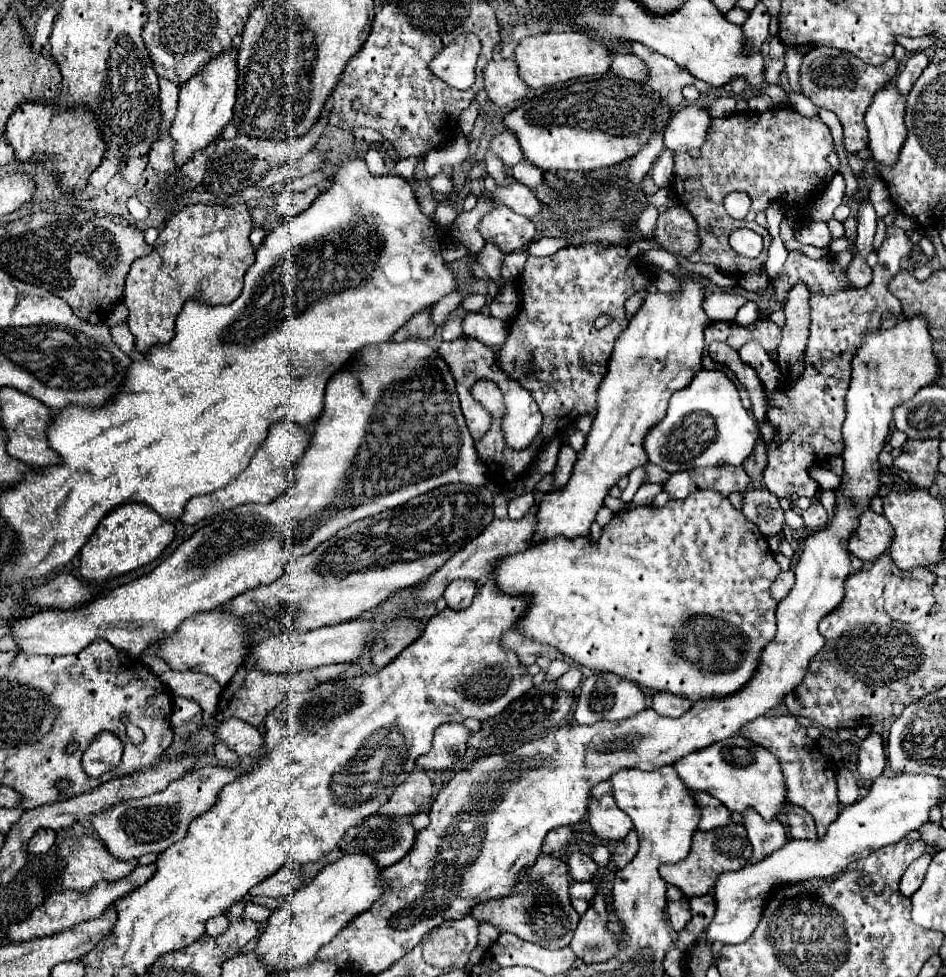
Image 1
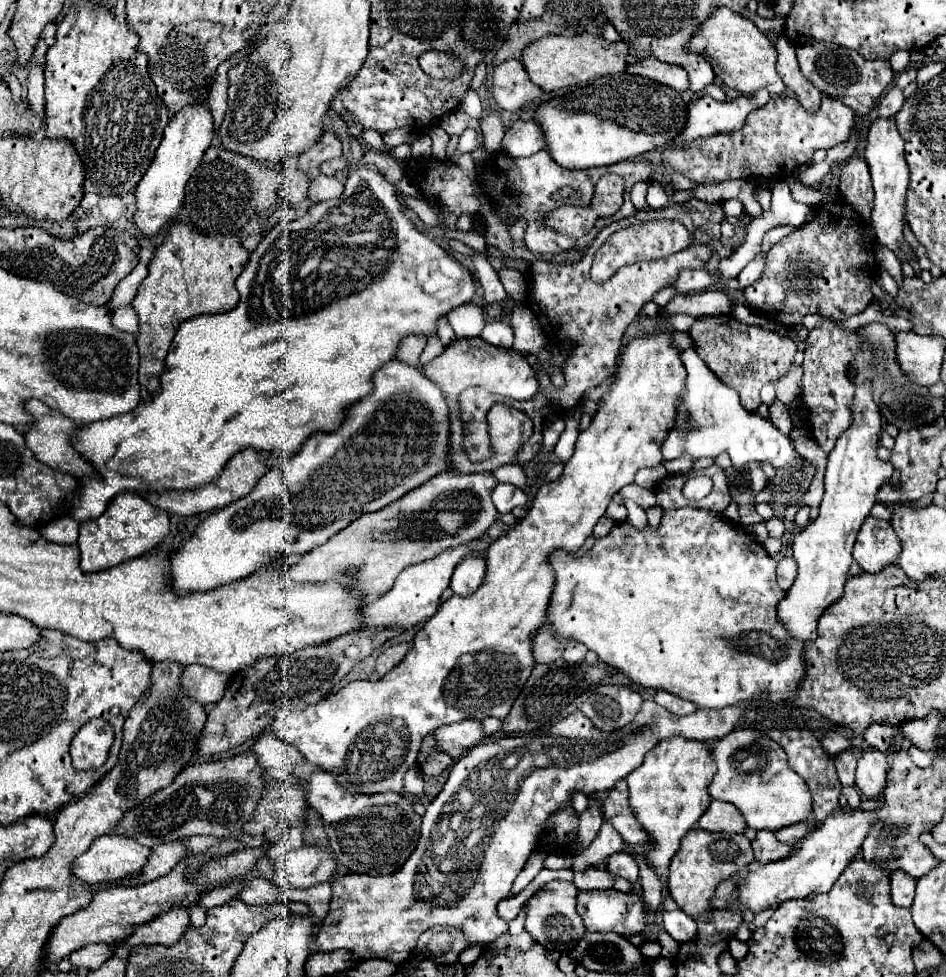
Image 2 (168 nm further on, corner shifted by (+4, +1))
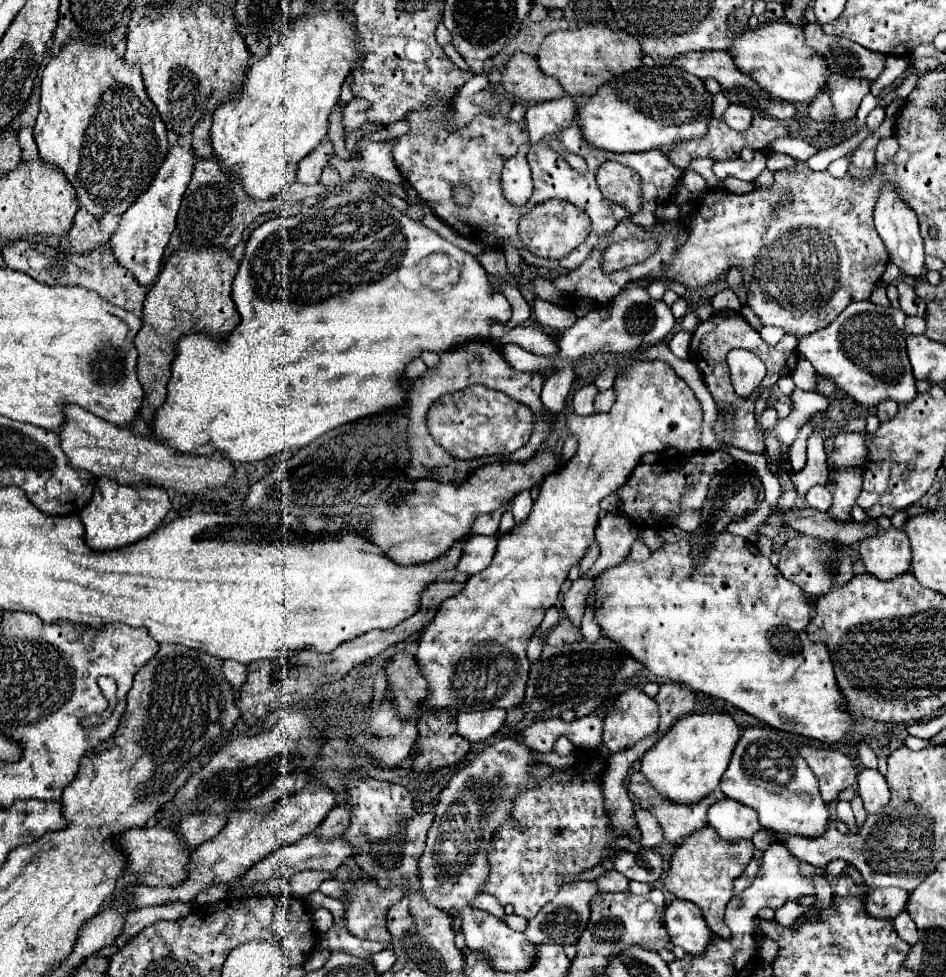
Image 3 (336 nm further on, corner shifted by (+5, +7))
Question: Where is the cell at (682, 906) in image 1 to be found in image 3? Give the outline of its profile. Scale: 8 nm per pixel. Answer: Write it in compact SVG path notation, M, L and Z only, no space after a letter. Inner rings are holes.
M674 900L668 904L664 924L670 932L672 944L684 948L686 954L702 956L714 936L714 932L704 922L702 910L686 900Z

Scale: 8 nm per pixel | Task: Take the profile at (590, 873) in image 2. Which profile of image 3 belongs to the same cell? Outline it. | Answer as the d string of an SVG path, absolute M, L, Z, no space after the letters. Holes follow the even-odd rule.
M606 870L606 874L596 880L596 884L600 884L602 892L626 892L628 882L630 880L626 880L624 874L620 874L616 870Z

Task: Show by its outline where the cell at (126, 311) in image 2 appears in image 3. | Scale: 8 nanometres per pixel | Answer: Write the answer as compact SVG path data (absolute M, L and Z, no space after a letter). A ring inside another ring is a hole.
M188 144L170 148L166 162L160 166L160 170L158 170L152 186L148 188L148 192L144 192L136 200L136 204L132 204L122 214L118 228L110 236L108 244L110 244L110 250L116 258L116 262L120 266L128 268L142 286L152 284L156 280L156 276L160 274L164 248L170 240L170 234L174 232L176 214L178 214L180 202L182 202L182 196L184 196L184 192L190 184L194 162L196 162L196 156L194 156L194 152Z

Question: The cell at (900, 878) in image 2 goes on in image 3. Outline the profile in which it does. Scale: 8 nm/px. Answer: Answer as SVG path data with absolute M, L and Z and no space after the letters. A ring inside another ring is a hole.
M868 888L864 894L866 912L874 918L894 918L904 910L908 892L896 888Z

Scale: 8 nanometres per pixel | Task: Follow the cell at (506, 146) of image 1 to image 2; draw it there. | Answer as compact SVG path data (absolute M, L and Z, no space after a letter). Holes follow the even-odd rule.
M517 120L503 136L501 142L501 152L513 156L513 158L523 158L539 152L543 148L543 136L539 126L533 120Z

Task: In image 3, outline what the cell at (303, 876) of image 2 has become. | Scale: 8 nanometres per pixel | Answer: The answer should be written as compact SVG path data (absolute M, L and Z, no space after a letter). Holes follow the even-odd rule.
M348 802L338 804L336 808L332 808L332 810L330 810L330 814L326 816L326 820L318 826L316 834L318 834L318 836L322 836L324 840L332 840L334 836L340 836L340 834L348 828L350 816L352 816L350 804L348 804Z

